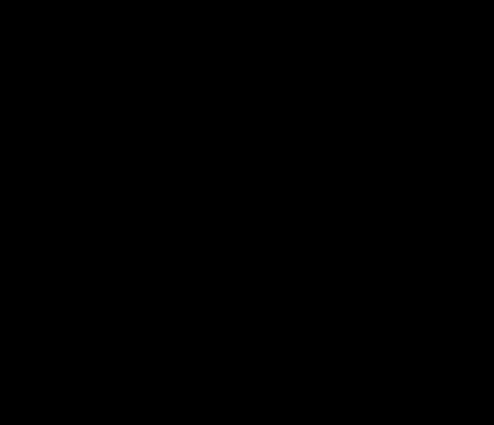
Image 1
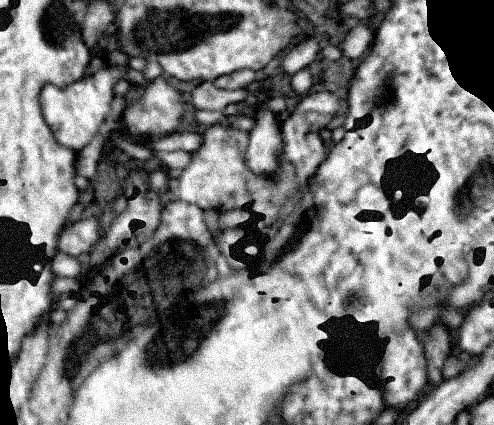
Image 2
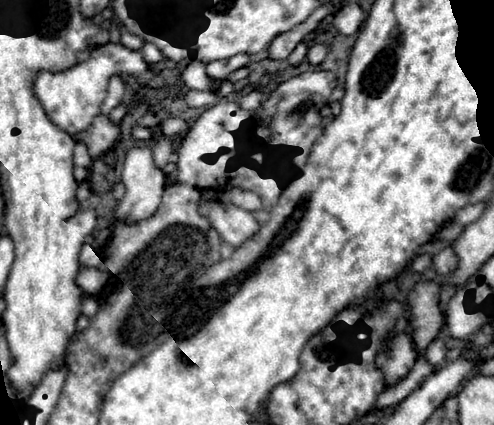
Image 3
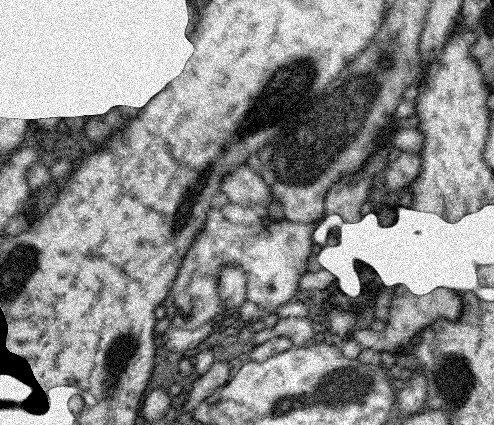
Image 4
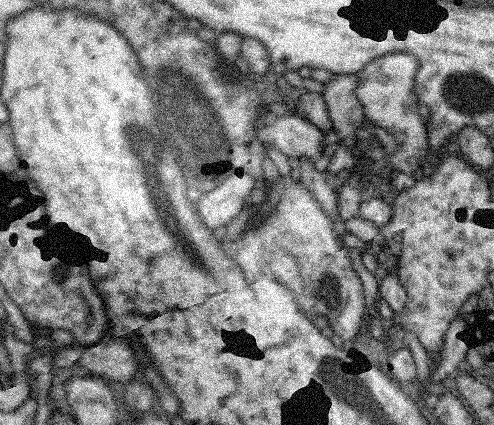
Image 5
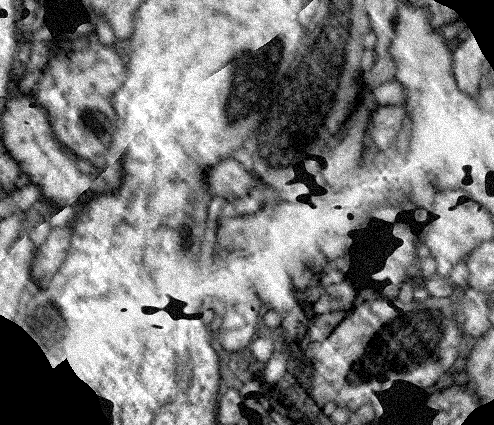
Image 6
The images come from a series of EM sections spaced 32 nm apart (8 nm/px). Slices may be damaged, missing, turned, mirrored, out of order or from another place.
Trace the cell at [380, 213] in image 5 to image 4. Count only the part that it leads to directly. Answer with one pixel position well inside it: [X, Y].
[298, 331]

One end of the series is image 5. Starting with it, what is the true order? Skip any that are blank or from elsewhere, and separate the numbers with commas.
5, 3, 4, 2, 6

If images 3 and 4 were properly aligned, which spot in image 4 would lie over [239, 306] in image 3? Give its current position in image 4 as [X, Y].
[234, 108]

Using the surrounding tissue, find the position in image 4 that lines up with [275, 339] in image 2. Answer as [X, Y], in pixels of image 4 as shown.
[195, 101]

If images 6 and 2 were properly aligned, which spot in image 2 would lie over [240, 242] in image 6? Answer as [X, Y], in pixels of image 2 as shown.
[261, 194]

